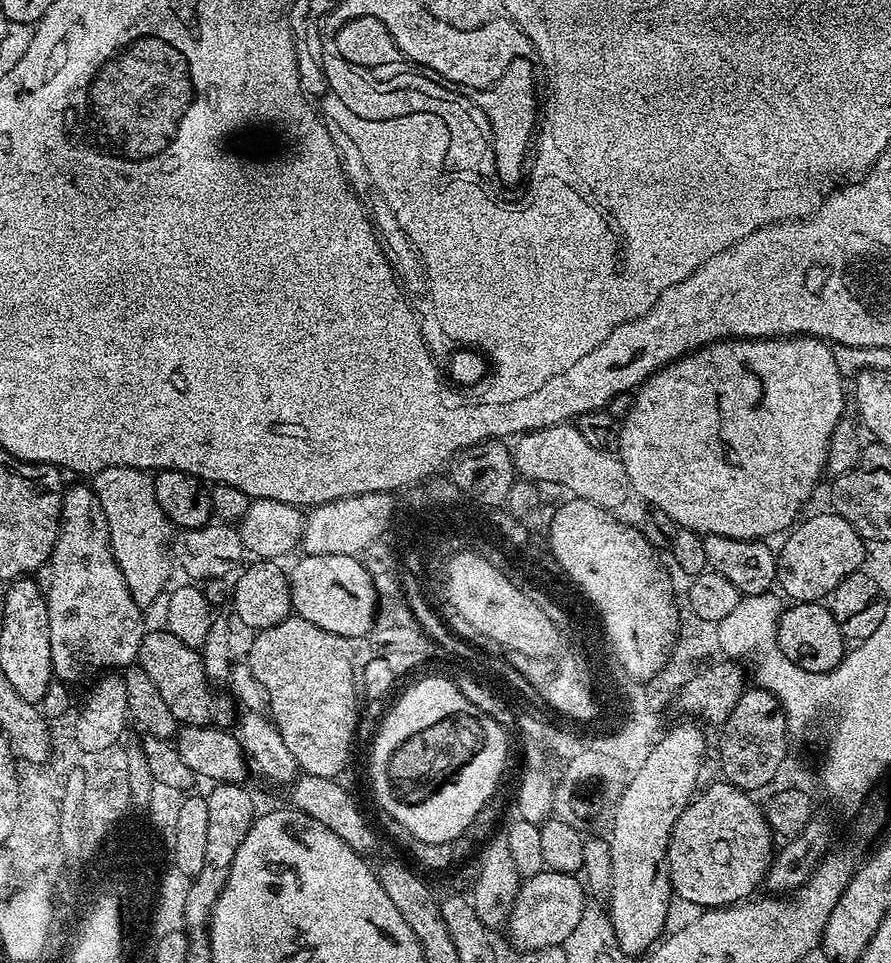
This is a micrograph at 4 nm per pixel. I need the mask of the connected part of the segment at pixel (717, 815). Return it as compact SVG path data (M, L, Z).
M719 782L701 791L682 810L678 822L674 822L674 830L668 843L668 873L672 883L672 891L681 896L688 904L697 904L697 909L726 908L741 903L751 897L757 887L763 885L764 876L772 864L774 855L774 833L764 816L761 805L755 804L753 797L733 784Z

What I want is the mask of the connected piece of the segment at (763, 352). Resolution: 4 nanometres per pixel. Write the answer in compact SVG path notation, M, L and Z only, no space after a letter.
M782 336L766 340L745 340L743 338L738 340L715 340L707 348L700 348L697 352L688 353L681 360L676 360L673 364L667 364L666 367L659 368L653 376L649 376L639 388L635 389L634 406L630 410L630 414L626 414L626 418L622 422L621 428L624 429L620 432L620 449L618 449L620 461L628 475L628 483L631 491L644 499L651 507L664 510L680 528L689 528L690 531L703 534L704 536L725 536L726 538L734 538L735 540L764 540L765 538L772 538L768 536L774 535L775 532L780 532L779 534L787 533L801 519L802 513L800 513L800 507L811 498L812 491L815 490L816 483L820 480L820 475L825 475L825 464L827 462L831 435L835 433L835 428L846 412L844 410L844 383L846 383L845 377L839 372L834 356L831 354L831 347L825 341L819 340L816 336Z

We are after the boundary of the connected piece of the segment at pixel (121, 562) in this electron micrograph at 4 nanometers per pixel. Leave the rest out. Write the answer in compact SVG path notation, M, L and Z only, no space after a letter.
M114 466L95 473L91 477L90 487L96 491L98 502L106 514L112 553L126 578L126 586L134 602L147 606L160 595L161 599L169 587L168 575L172 572L168 539L174 533L174 528L162 506L158 506L153 473L143 468Z

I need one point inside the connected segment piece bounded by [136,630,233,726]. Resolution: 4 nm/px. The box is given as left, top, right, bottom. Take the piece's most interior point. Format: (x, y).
(178, 671)

